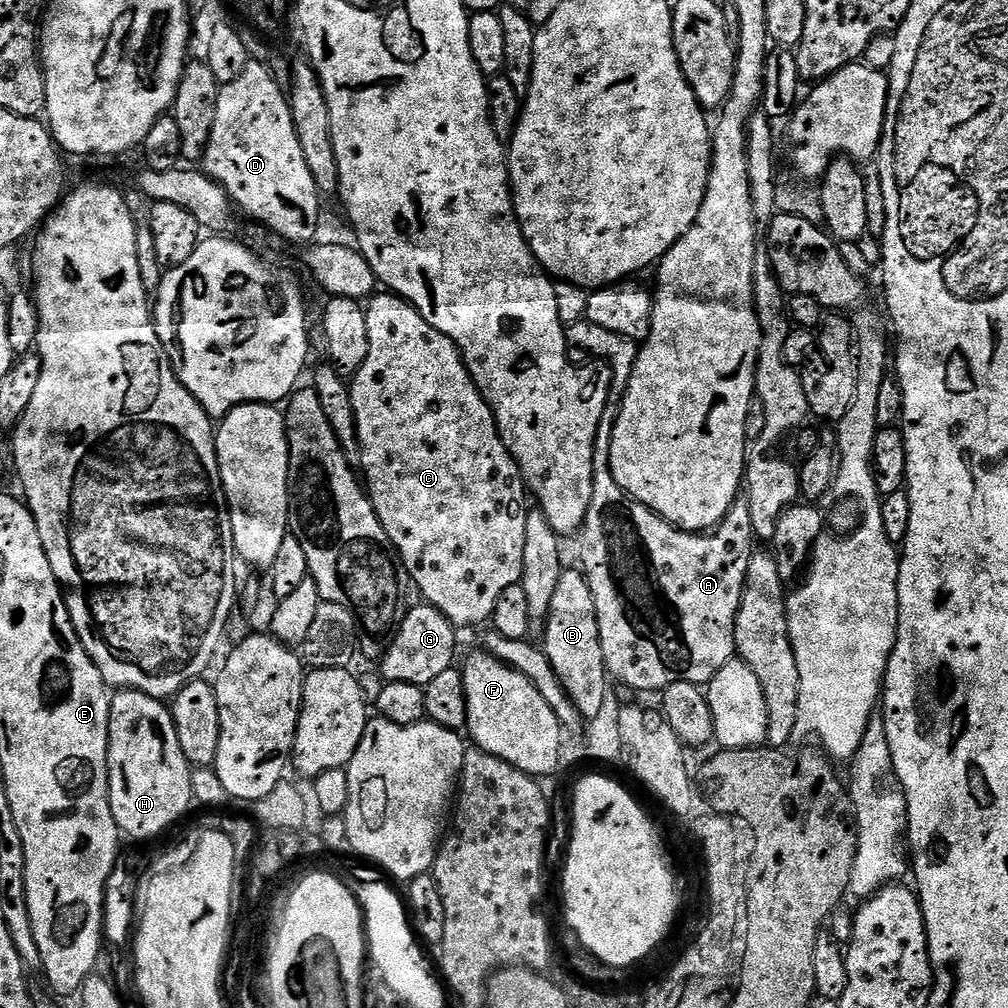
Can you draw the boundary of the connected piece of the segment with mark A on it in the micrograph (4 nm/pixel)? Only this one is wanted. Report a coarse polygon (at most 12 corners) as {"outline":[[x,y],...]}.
{"outline":[[596,454],[580,556],[609,673],[707,685],[758,537],[685,532]]}

